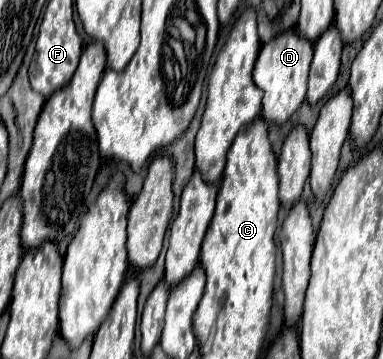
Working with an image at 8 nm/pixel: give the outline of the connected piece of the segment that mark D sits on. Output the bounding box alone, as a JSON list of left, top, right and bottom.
[254,31,312,125]

